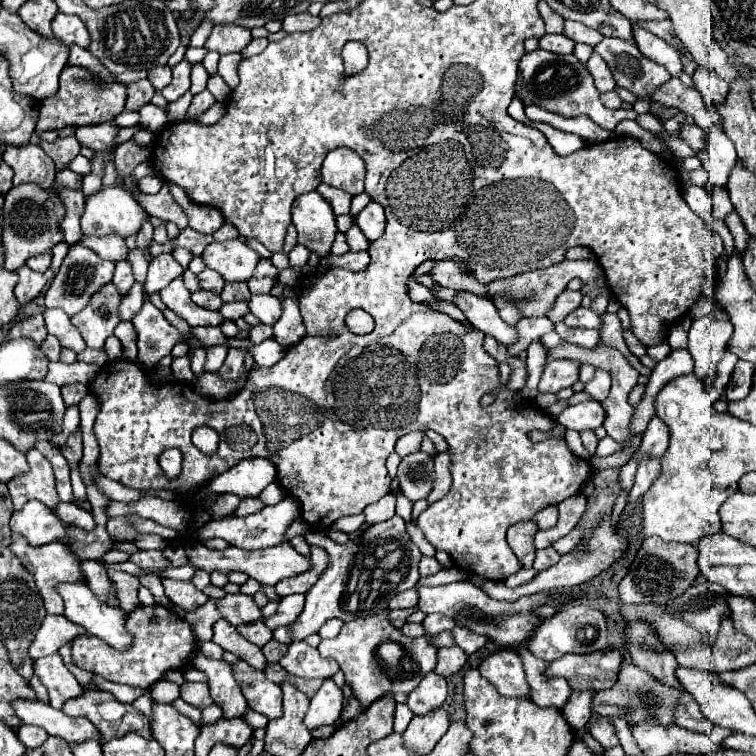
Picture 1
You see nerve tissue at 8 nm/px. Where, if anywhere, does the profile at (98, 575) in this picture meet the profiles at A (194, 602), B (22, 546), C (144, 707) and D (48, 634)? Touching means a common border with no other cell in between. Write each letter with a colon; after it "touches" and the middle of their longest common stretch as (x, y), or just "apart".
A: apart
B: touches (82, 572)
C: apart
D: apart

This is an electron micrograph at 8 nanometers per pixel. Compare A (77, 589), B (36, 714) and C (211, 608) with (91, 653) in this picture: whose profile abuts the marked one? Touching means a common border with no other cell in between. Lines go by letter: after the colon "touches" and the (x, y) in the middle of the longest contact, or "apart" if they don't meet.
A: touches (109, 643)
B: apart
C: touches (191, 628)

